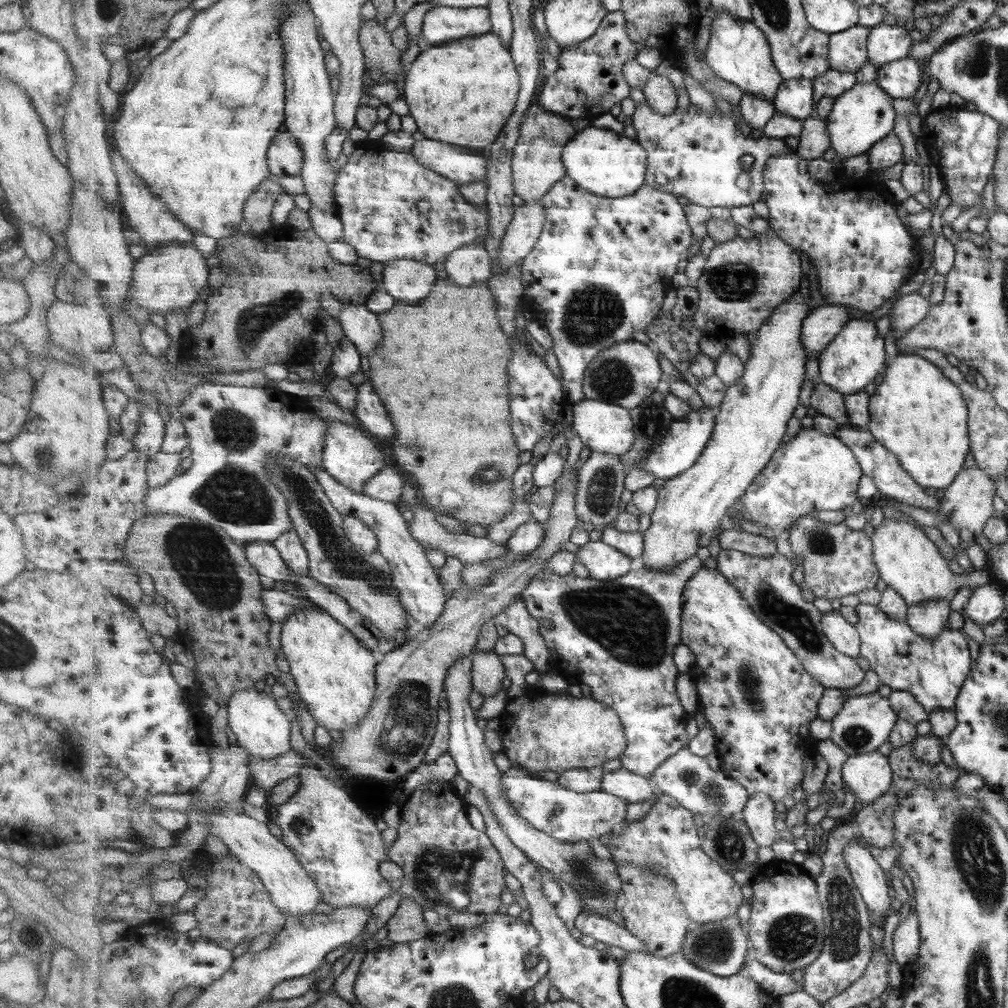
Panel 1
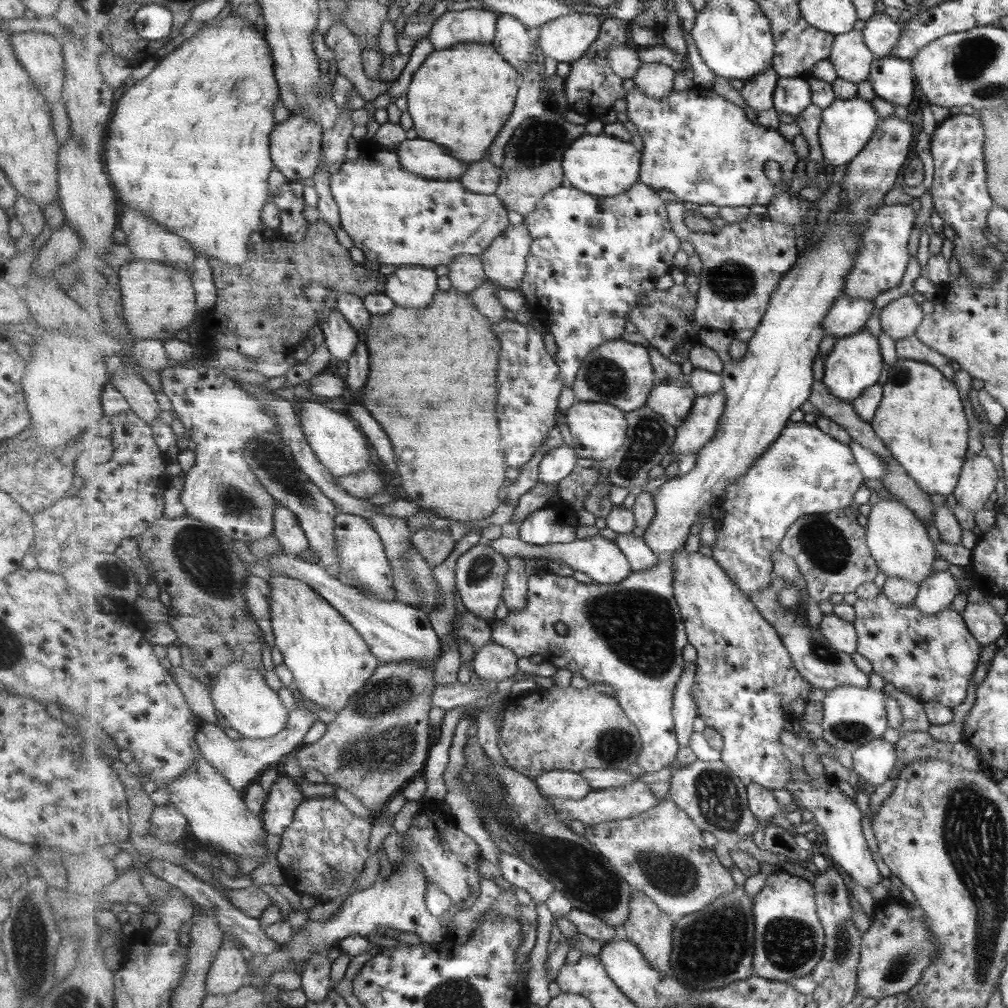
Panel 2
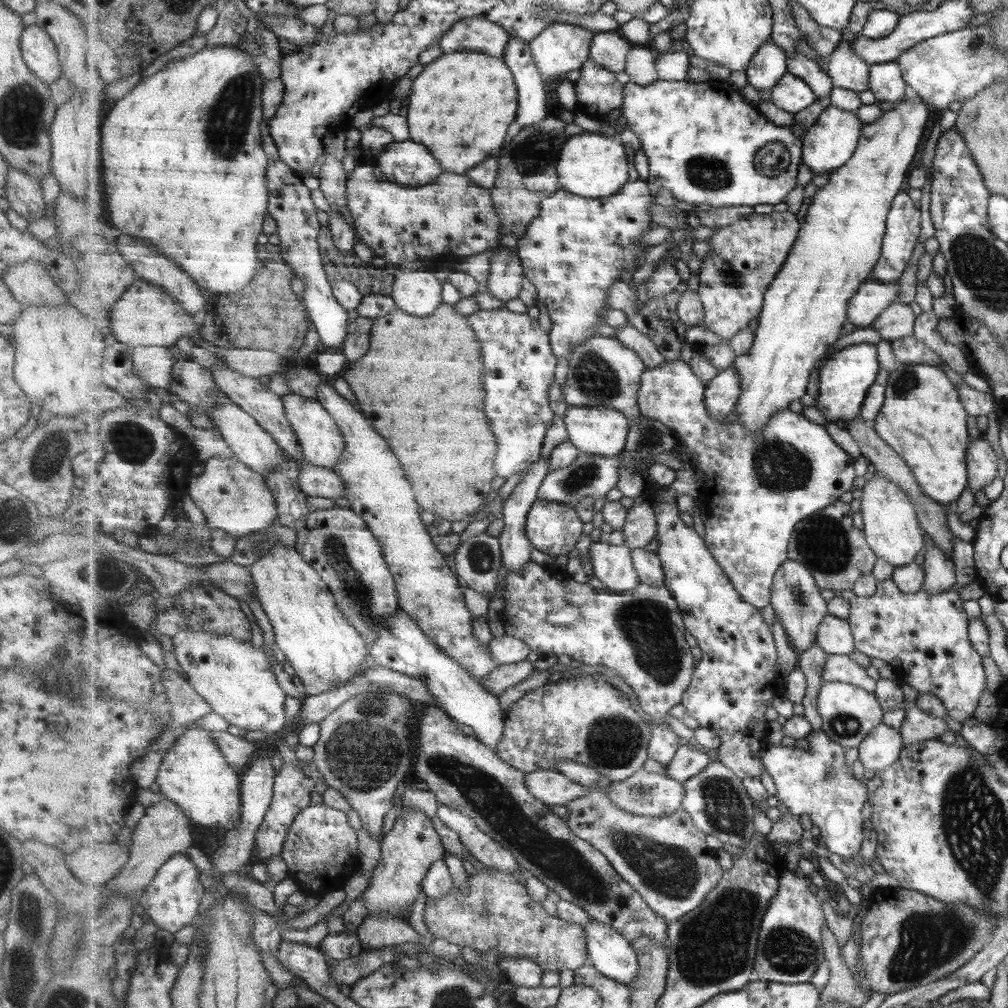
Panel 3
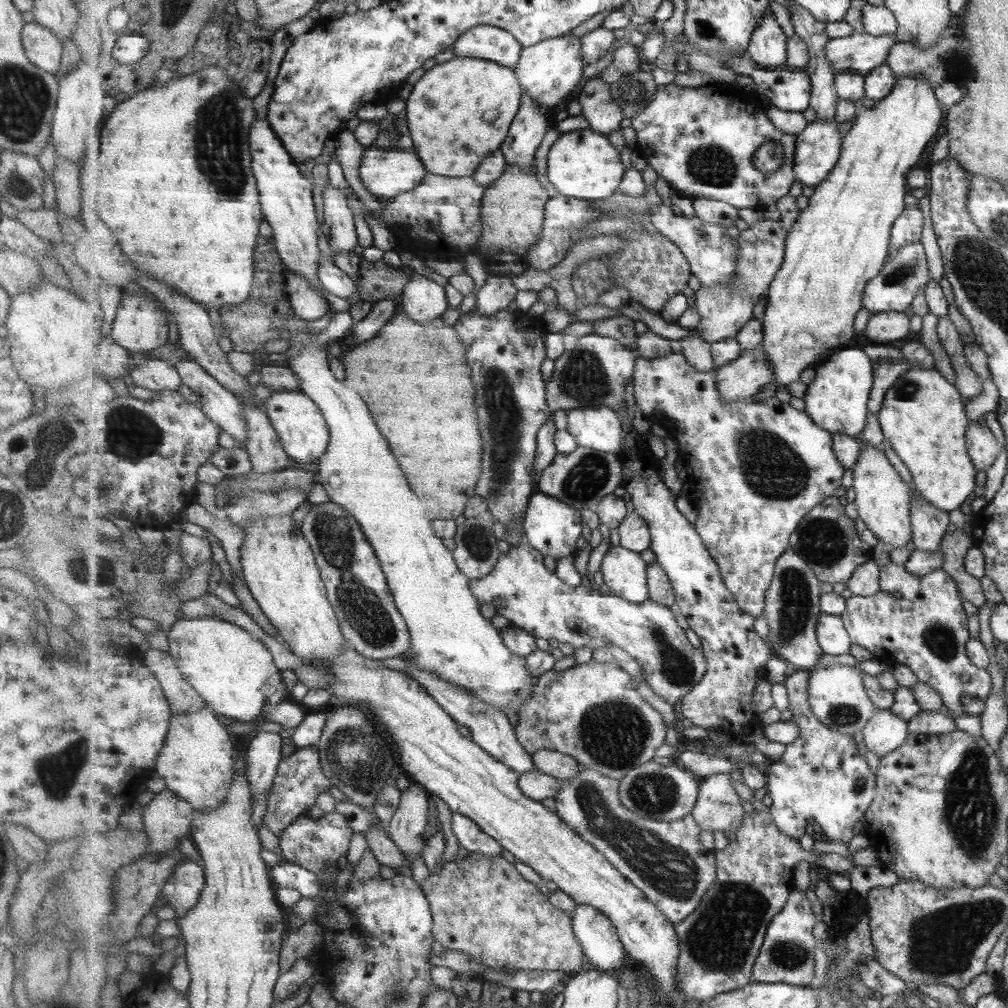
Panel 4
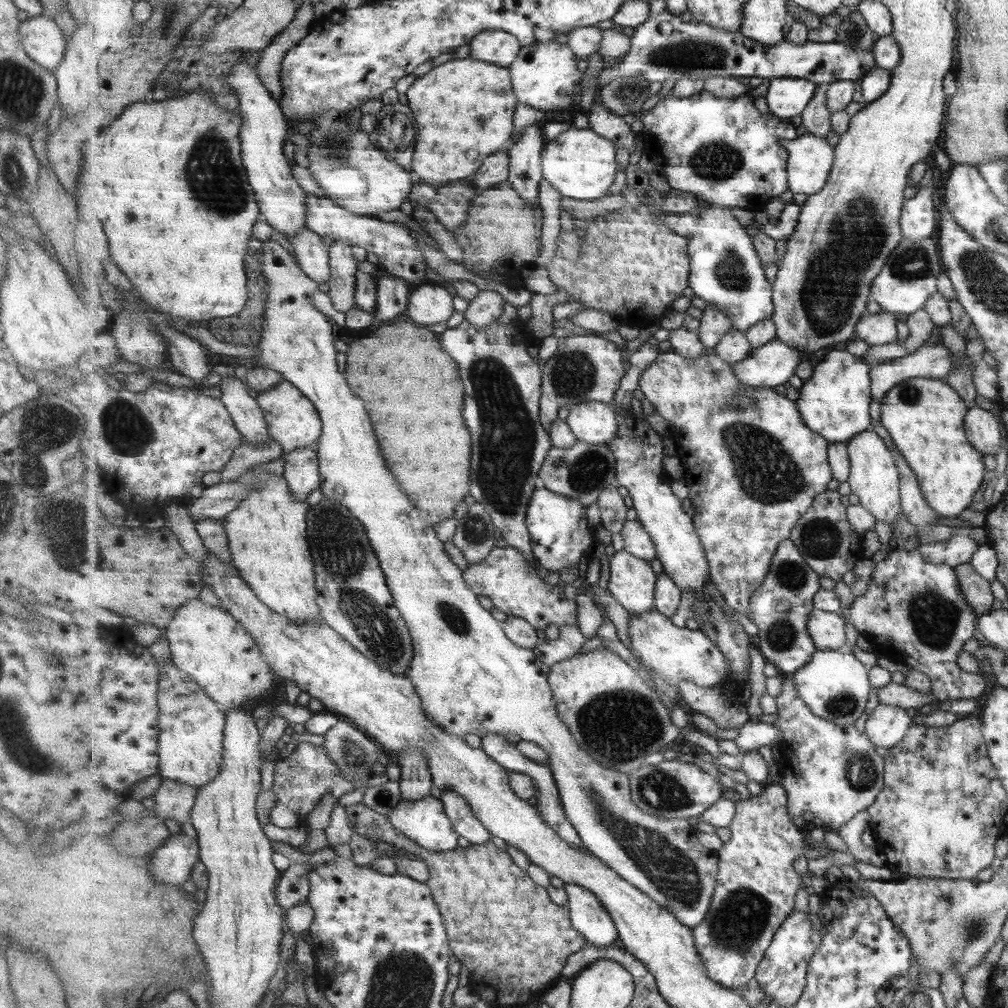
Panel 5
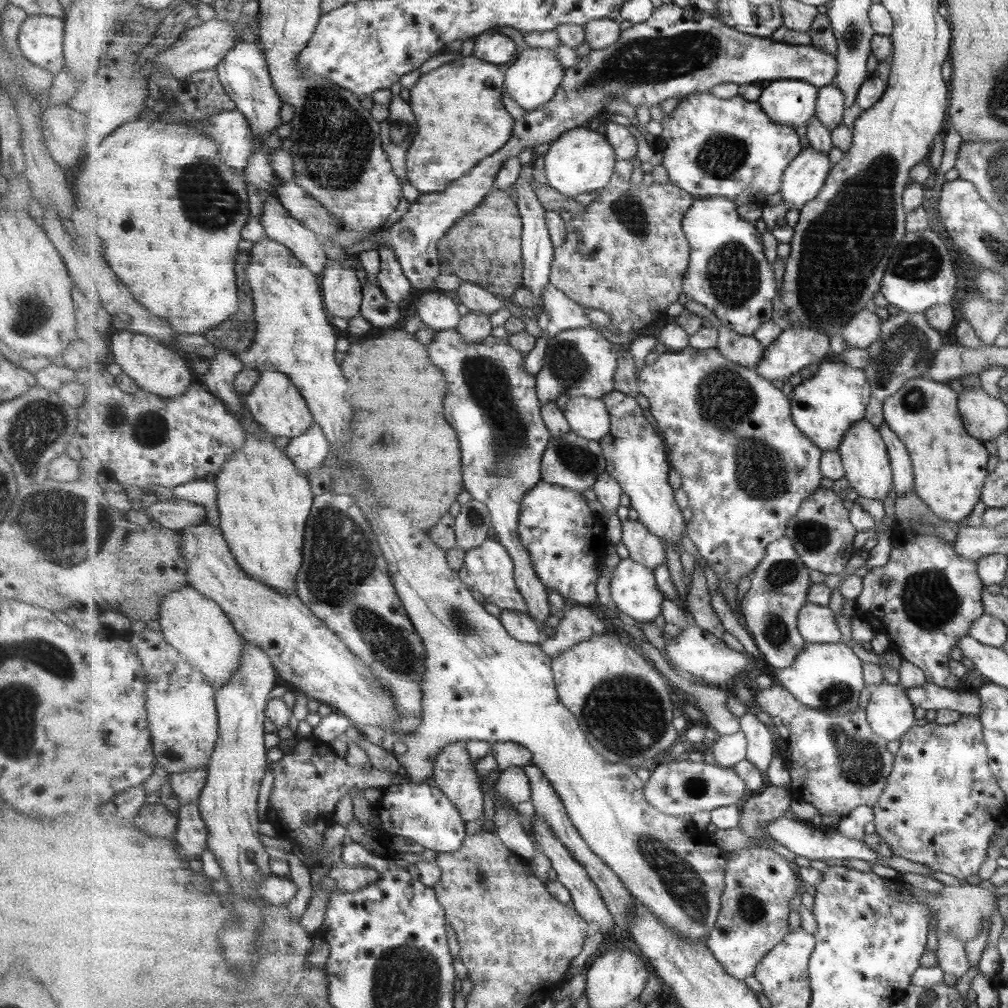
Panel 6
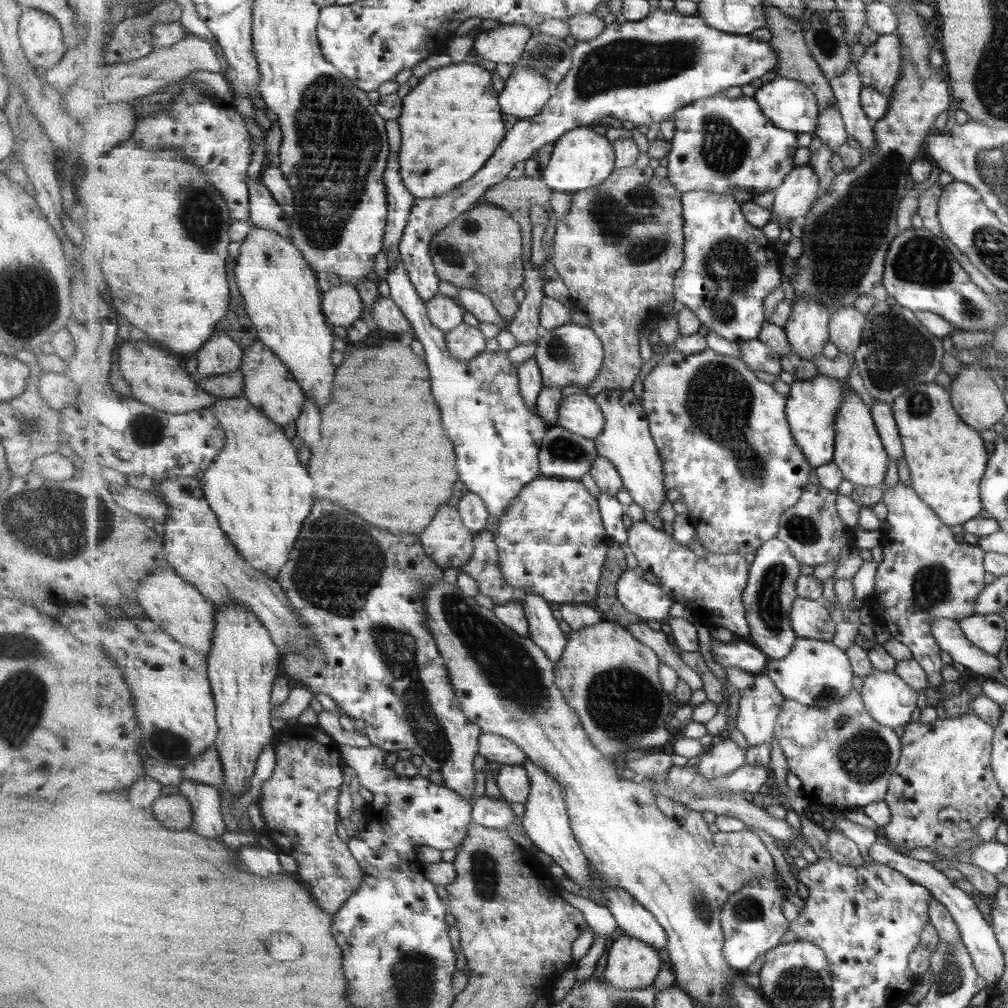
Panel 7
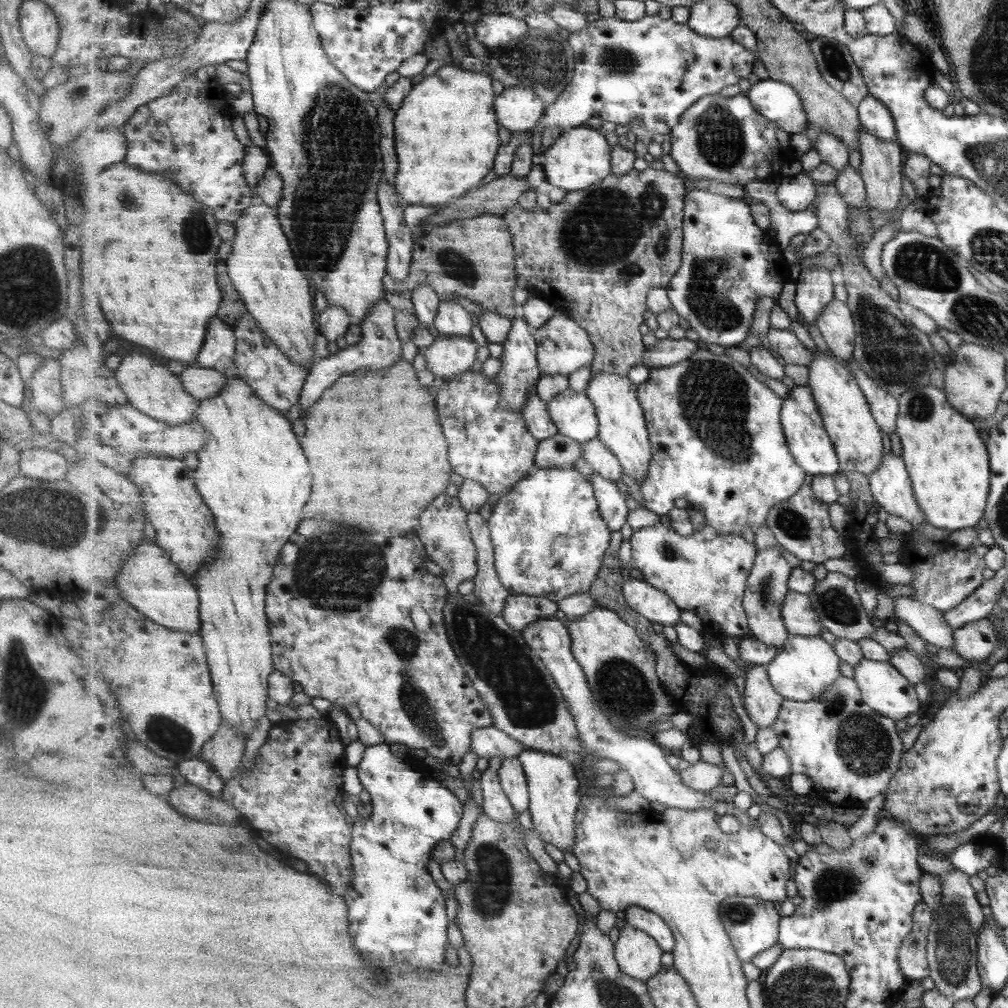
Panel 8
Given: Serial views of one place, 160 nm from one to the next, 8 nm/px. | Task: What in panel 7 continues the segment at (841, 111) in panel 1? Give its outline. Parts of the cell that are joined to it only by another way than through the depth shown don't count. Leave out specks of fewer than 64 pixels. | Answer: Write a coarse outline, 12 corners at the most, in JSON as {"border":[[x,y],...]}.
{"border":[[809,164],[774,192],[773,221],[803,219],[822,192]]}

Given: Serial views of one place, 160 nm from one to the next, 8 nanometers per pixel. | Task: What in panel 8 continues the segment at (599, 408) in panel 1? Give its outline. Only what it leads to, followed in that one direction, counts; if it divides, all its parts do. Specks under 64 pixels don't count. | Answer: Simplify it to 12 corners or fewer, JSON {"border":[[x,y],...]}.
{"border":[[585,391],[547,404],[559,433],[598,438],[598,412]]}

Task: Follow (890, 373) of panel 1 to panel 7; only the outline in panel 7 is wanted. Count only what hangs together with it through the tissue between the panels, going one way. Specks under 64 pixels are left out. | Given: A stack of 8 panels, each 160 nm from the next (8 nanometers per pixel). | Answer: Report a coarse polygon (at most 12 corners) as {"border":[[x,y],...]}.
{"border":[[949,392],[890,405],[910,486],[947,526],[977,516],[987,452]]}

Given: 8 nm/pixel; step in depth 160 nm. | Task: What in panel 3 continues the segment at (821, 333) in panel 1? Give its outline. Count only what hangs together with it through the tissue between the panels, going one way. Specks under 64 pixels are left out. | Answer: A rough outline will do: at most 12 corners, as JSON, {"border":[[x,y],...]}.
{"border":[[867,280],[850,298],[848,322],[871,327],[891,301],[898,281]]}

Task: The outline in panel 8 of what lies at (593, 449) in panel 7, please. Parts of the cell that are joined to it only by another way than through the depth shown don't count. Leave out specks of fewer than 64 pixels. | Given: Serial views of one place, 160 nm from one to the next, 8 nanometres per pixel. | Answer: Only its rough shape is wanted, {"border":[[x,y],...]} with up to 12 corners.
{"border":[[558,432],[540,441],[535,468],[571,468],[584,443]]}

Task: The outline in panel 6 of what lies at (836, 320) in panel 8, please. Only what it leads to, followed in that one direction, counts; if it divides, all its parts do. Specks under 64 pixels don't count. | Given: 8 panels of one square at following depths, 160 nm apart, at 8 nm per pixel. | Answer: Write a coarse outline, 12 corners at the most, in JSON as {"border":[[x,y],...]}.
{"border":[[862,310],[842,330],[851,348],[867,349],[882,337],[882,320]]}

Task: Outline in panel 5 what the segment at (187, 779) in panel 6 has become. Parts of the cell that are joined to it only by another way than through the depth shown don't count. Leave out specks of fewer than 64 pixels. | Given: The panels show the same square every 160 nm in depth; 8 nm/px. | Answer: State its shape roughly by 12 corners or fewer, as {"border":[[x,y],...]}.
{"border":[[165,779],[153,811],[181,826],[192,820],[199,789]]}

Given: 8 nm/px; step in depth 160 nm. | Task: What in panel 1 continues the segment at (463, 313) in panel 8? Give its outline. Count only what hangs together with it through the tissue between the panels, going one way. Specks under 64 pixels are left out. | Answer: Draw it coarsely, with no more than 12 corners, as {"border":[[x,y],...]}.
{"border":[[416,260],[387,261],[382,288],[418,304],[443,274]]}

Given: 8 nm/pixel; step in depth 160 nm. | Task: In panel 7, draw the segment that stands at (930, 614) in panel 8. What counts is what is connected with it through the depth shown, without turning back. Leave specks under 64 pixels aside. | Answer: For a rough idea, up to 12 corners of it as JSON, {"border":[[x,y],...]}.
{"border":[[957,621],[931,623],[939,648],[973,674],[996,680],[996,656],[975,648]]}

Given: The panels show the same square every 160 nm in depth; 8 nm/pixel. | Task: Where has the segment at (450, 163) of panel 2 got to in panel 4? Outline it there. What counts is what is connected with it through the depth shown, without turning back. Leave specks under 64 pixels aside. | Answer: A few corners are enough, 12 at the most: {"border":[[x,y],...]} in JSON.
{"border":[[366,148],[367,190],[392,199],[423,184],[415,149]]}

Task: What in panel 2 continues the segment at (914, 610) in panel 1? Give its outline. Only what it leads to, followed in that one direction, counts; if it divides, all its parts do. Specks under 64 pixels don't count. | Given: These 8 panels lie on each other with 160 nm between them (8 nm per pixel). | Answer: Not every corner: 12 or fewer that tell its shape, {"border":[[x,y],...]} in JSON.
{"border":[[937,571],[918,585],[914,604],[935,615],[957,594],[951,571]]}

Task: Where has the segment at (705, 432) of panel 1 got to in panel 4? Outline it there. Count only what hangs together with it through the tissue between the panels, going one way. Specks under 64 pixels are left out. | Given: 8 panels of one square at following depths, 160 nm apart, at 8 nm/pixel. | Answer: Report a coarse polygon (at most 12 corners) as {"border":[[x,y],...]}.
{"border":[[762,345],[717,369],[720,395],[748,400],[775,378]]}

